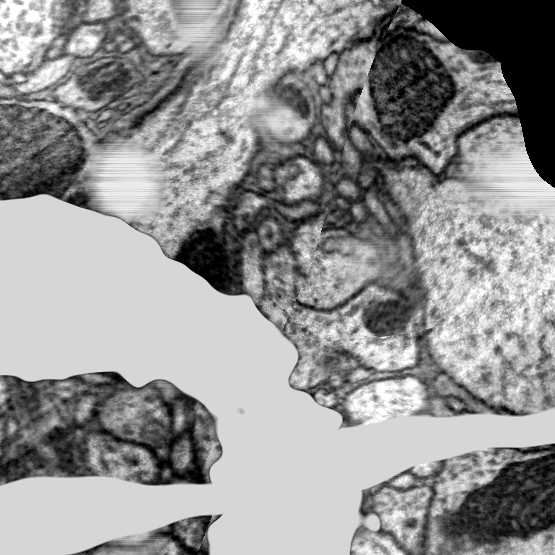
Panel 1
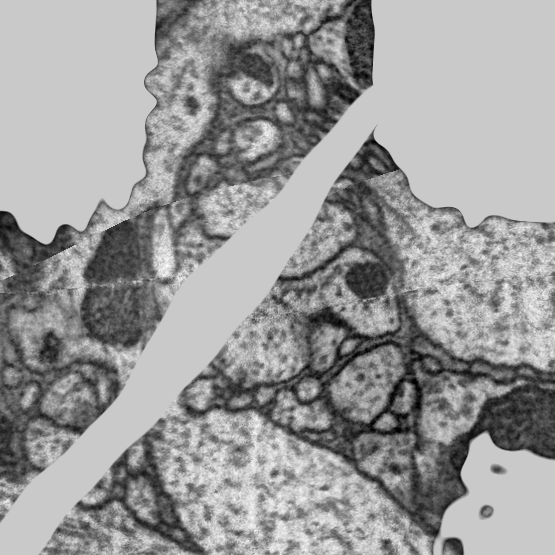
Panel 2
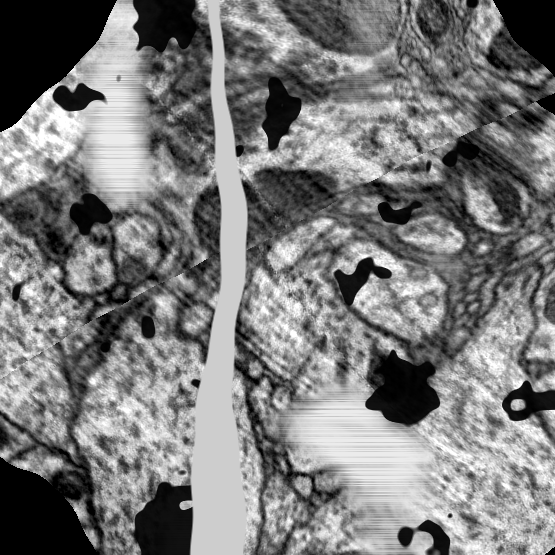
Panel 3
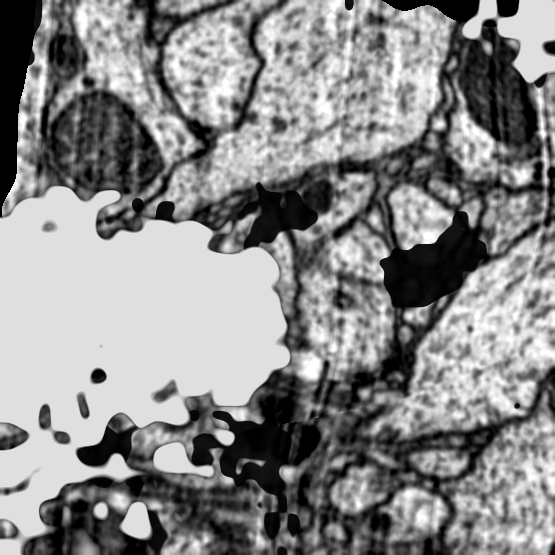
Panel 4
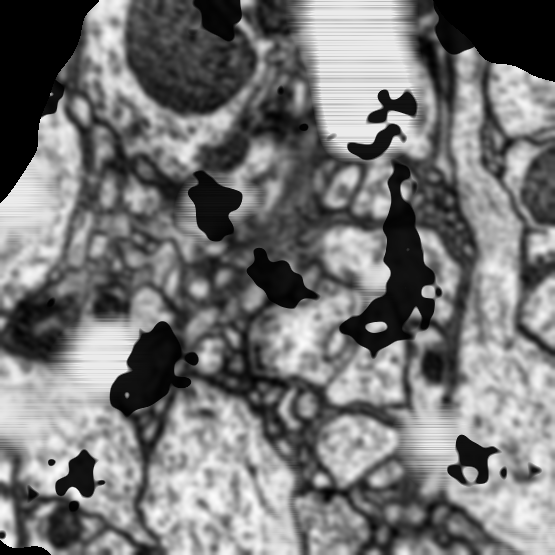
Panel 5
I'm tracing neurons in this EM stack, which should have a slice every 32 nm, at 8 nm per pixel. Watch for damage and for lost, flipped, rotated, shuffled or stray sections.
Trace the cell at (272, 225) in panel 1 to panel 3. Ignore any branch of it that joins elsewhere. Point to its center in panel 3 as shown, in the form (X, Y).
(339, 234)

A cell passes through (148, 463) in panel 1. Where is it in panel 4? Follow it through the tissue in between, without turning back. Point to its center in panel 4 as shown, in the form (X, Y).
(413, 517)

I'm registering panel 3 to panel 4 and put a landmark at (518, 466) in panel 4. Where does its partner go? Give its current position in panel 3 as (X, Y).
(33, 377)

